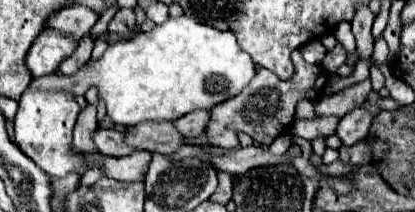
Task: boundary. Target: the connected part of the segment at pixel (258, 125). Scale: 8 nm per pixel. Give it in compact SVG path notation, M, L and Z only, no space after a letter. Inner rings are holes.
M292 51L294 75L286 81L276 77L268 69L258 69L252 83L236 97L216 105L210 109L210 119L206 123L206 137L208 143L222 149L234 149L240 145L238 133L248 133L256 143L270 145L278 135L286 133L294 121L294 109L300 99L318 99L322 95L324 85L328 83L328 73L320 65L310 65L304 61L300 51Z

